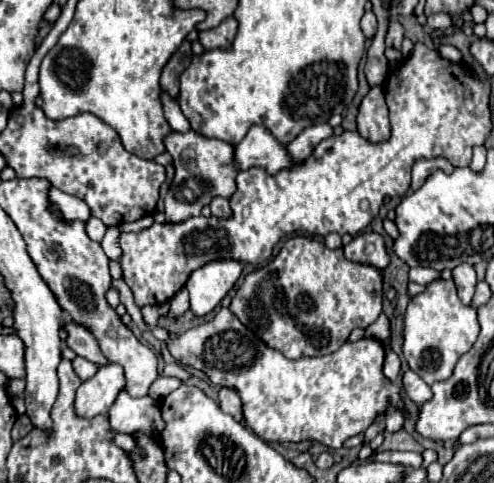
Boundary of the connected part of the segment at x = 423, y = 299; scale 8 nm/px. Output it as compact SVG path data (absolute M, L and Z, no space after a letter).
M437 279L429 283L423 293L415 295L407 305L403 327L403 355L411 371L415 371L427 385L433 385L435 381L451 377L455 363L473 347L477 335L477 311L461 303L453 281Z

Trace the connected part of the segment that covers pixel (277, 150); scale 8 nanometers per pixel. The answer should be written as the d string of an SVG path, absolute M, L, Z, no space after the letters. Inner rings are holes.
M255 125L235 147L235 165L239 169L265 167L267 173L277 173L279 169L291 169L297 161L291 159L287 145L277 141L269 129Z

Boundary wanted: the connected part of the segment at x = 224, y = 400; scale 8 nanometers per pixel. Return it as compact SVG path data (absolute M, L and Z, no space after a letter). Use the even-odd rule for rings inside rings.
M222 387L218 394L219 406L224 413L233 415L237 421L243 418L242 402L238 393L227 387Z

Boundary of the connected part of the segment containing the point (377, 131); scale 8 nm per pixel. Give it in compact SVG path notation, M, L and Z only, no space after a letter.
M373 87L363 99L357 115L357 131L371 143L387 141L387 137L391 135L389 111L381 87Z

